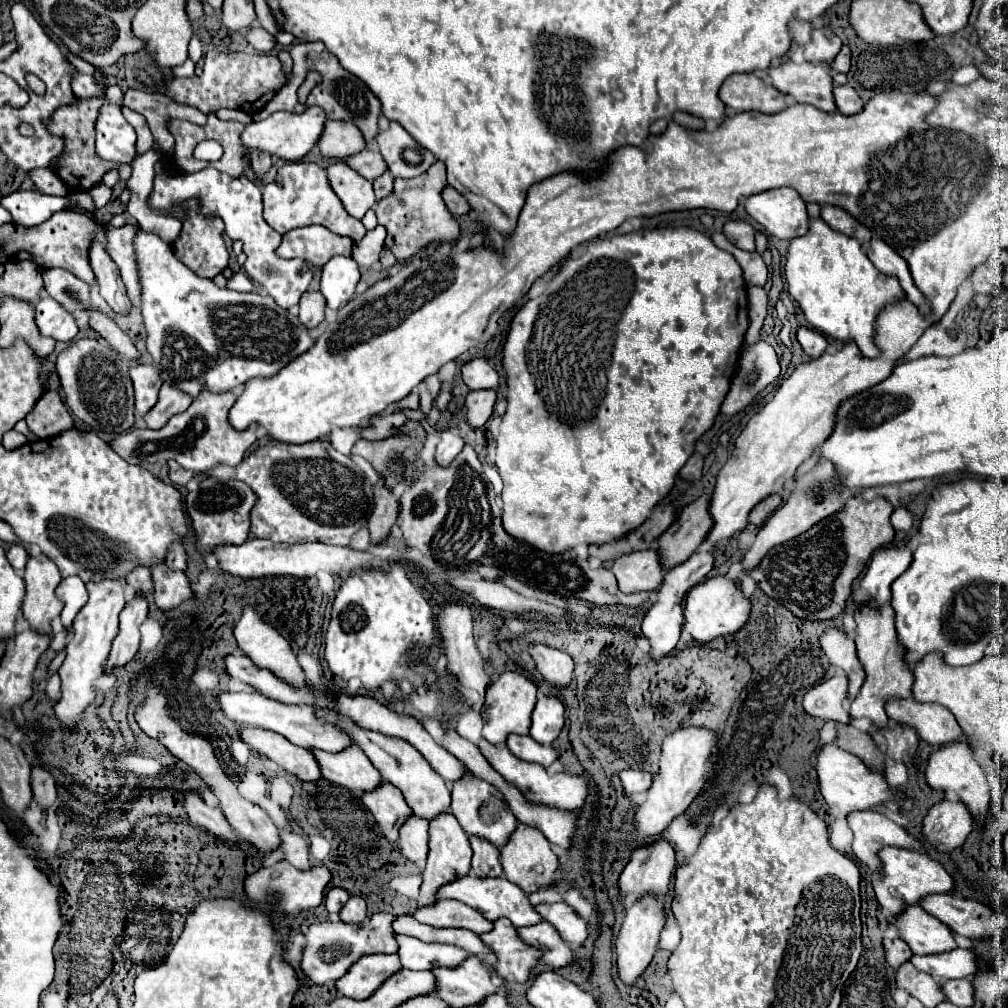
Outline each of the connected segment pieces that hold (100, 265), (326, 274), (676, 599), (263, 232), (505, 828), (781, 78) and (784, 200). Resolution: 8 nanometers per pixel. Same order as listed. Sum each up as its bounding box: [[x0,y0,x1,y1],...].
[[89,239,131,315],[321,255,359,309],[641,549,713,663],[149,167,313,309],[451,769,517,847],[769,61,835,111],[745,187,809,239]]

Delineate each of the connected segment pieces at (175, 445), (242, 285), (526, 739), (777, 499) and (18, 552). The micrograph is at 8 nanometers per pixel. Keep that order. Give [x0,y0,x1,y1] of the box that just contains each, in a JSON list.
[[111,391,257,473],[227,273,255,291],[505,735,559,767],[749,495,781,527],[7,545,27,571]]

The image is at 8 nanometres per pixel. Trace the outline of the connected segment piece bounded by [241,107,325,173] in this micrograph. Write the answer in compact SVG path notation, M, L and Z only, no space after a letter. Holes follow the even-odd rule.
M309 107L299 115L297 113L287 113L287 111L277 111L277 113L269 115L265 121L249 123L245 127L245 131L241 133L245 173L251 171L251 149L259 149L259 151L269 153L271 157L279 157L283 161L299 161L317 143L321 131L323 131L323 123L325 123L325 113L323 113L321 107ZM245 145L249 149L245 149Z

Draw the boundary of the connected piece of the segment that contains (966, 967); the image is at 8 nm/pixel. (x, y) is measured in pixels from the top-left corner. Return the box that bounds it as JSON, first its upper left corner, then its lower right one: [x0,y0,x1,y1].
[909,949,977,981]

